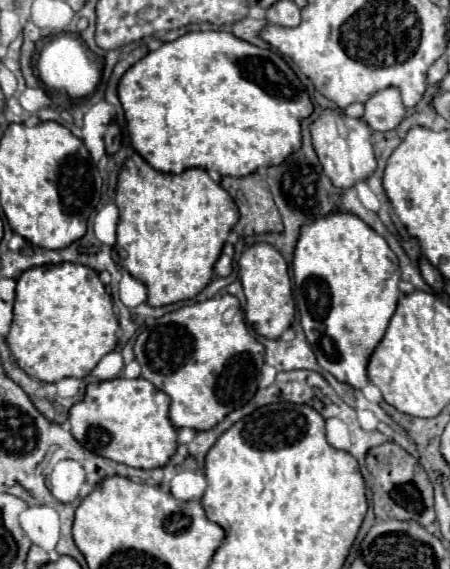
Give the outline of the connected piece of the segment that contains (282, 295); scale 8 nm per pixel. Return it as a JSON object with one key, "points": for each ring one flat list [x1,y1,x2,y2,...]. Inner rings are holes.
{"points":[[260,242,260,244,248,246,242,252,238,260,238,268,240,268,240,282,246,294,246,322,260,336,280,338,280,334,292,324,296,314,296,306,292,298,292,282,288,276,286,260,274,246]]}

